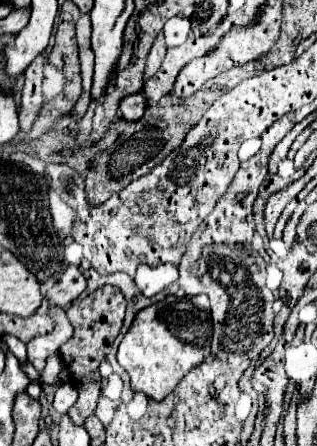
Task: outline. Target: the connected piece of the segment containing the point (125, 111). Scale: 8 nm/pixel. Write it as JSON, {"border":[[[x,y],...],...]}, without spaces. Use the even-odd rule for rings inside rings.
{"border":[[[137,92],[137,94],[131,94],[131,96],[125,96],[121,102],[119,102],[119,112],[121,112],[121,118],[125,120],[139,120],[145,112],[145,98]]]}

